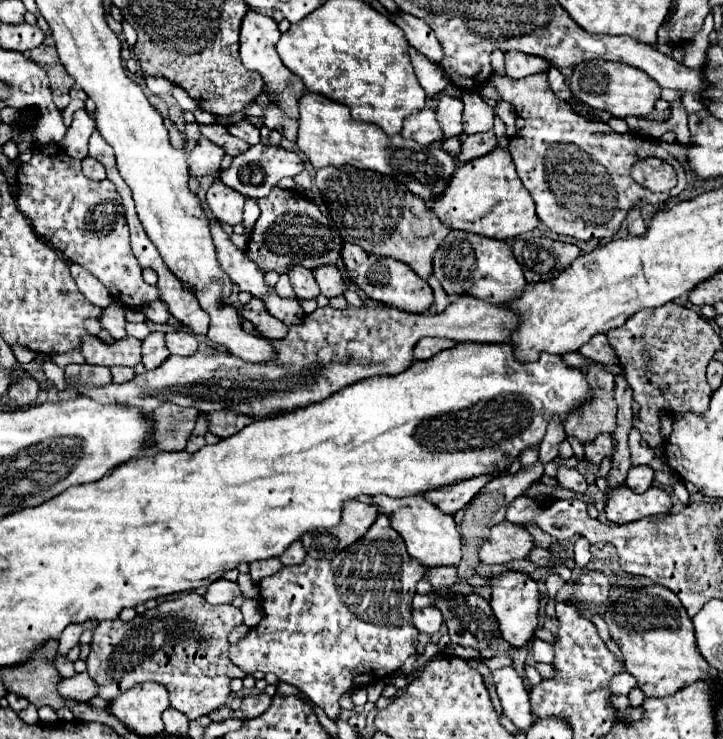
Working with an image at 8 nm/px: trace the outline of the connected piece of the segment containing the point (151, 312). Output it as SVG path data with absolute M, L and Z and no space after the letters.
M151 302L143 306L143 312L147 314L147 320L159 322L159 324L165 324L171 318L171 312L167 312L167 304L163 302Z

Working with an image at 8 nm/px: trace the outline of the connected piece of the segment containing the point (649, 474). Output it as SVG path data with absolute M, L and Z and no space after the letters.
M633 466L627 474L627 484L629 488L633 488L635 492L645 492L655 480L655 472L651 466Z

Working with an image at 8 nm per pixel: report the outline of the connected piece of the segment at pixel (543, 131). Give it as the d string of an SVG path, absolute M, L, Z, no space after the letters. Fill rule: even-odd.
M493 72L487 84L495 88L503 100L513 104L517 116L525 120L525 126L513 136L509 152L523 186L535 200L539 220L549 230L561 236L573 236L577 240L609 238L621 228L627 210L635 202L665 202L685 188L685 166L679 154L677 160L673 160L663 148L653 146L643 136L631 132L619 134L613 132L605 122L583 118L573 110L569 102L555 96L555 92L549 88L547 72L539 72L519 80ZM647 156L657 156L677 170L679 182L673 190L655 194L633 182L631 166L639 158Z

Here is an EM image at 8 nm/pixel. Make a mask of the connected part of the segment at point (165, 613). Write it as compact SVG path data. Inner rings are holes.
M185 592L173 600L161 602L159 606L151 610L145 610L145 620L139 614L129 622L123 622L119 618L103 620L93 632L91 652L87 658L87 674L99 686L97 696L105 700L113 700L121 696L135 684L149 682L149 680L159 682L169 692L171 707L181 710L189 720L193 720L193 718L211 714L213 710L225 706L231 696L231 686L229 686L231 680L245 676L245 672L231 662L229 640L227 640L227 636L241 624L243 624L243 616L239 608L231 604L213 606L197 592Z

